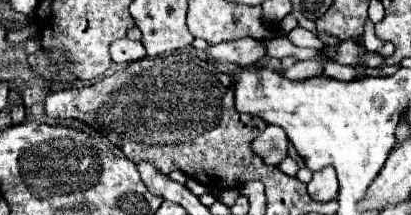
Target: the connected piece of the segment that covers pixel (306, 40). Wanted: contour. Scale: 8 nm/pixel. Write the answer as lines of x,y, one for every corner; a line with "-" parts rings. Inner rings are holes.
296,27
296,29
290,31
290,41
296,47
314,47
314,49
322,49
324,47
324,43
318,39
318,35
314,35
312,31
302,29
302,27

